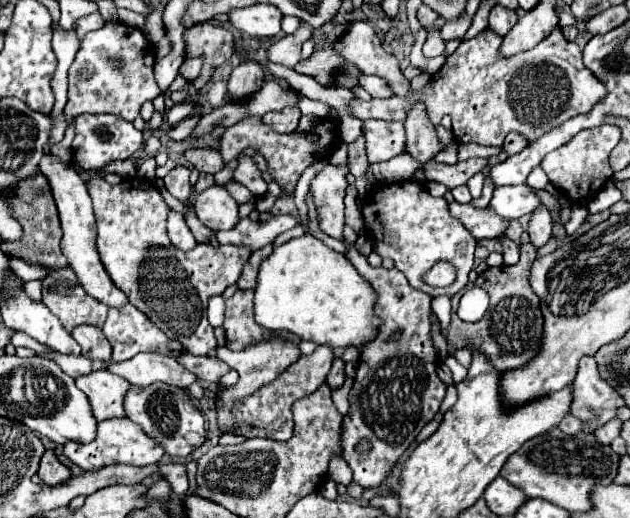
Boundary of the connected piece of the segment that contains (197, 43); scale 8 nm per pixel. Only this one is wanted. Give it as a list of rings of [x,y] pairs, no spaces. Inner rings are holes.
[[[199,23],[185,31],[185,57],[203,57],[201,75],[193,81],[195,91],[203,89],[209,83],[213,69],[223,65],[235,53],[233,43],[231,31],[211,23]]]

